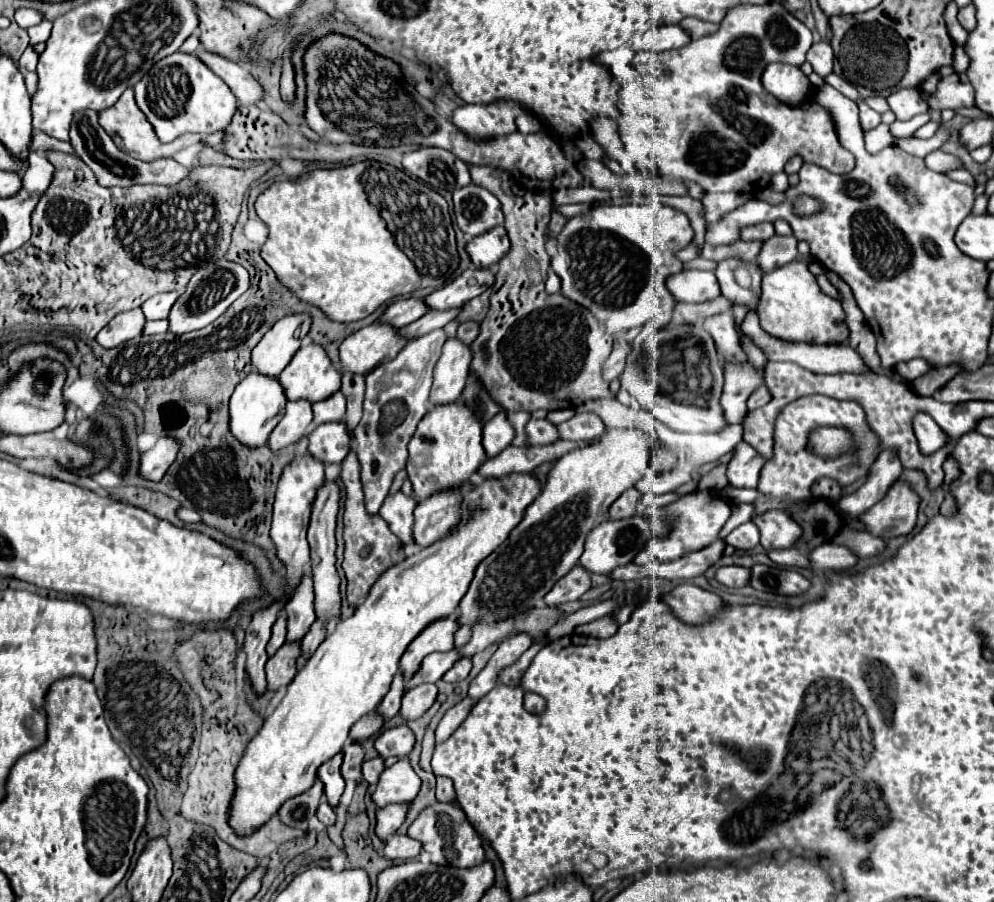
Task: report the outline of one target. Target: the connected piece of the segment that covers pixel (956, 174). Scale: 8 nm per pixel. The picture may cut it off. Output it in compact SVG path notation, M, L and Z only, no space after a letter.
M956 169L956 170L950 171L948 172L947 176L954 181L966 183L973 187L976 186L973 176L966 169Z

